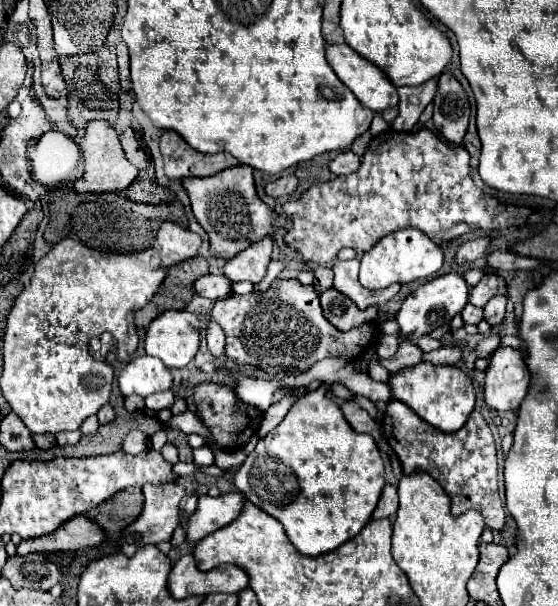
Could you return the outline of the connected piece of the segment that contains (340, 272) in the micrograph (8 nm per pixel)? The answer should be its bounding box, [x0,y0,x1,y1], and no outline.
[333,259,373,309]

